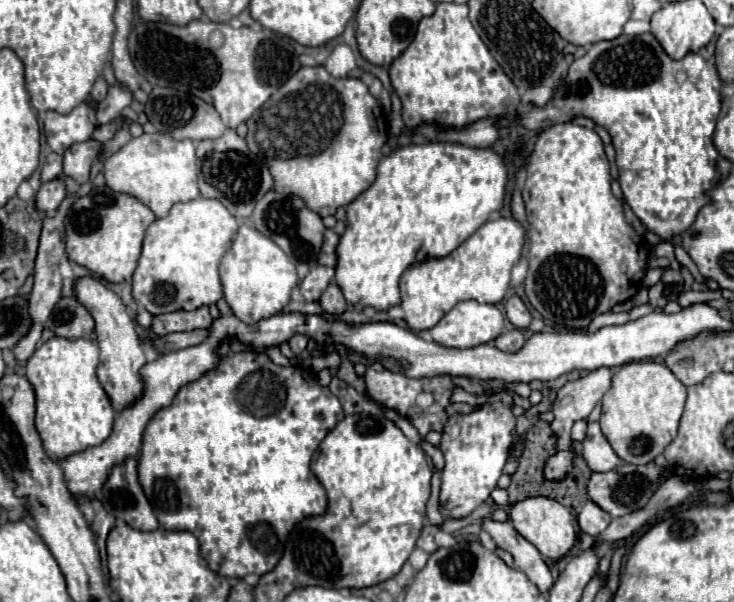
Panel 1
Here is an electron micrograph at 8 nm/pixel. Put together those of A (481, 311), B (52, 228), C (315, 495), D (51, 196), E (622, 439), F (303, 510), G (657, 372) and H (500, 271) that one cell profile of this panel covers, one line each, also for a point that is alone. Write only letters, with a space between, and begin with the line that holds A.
A
B
C F
D
E G
H

